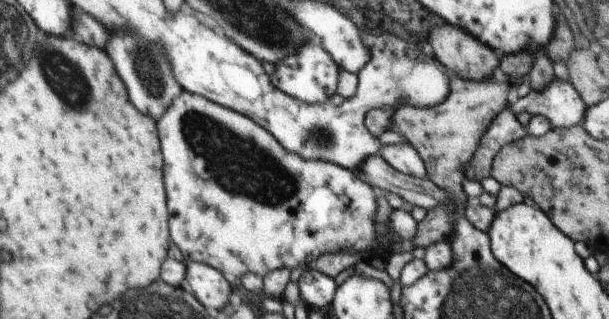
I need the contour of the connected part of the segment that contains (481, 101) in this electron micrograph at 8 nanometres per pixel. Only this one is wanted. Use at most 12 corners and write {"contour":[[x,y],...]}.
{"contour":[[450,77],[443,103],[403,105],[390,129],[448,196],[415,247],[450,241],[469,205],[464,167],[507,107],[510,83]]}

